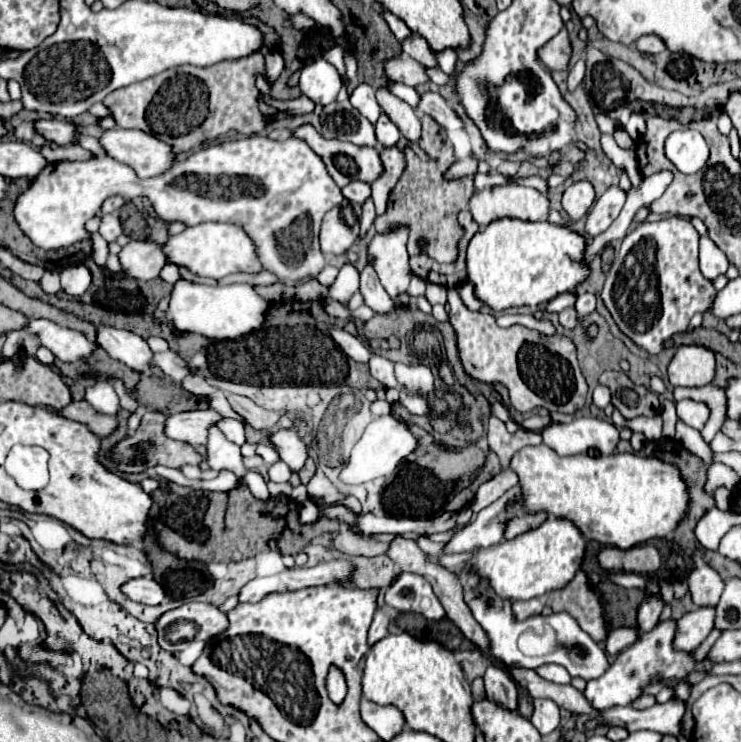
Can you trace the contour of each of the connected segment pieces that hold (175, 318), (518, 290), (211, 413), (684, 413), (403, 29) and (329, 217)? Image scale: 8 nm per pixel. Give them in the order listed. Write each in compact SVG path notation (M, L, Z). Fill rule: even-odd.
M179 280L170 295L167 317L175 330L197 332L211 340L233 340L253 330L259 330L265 320L265 312L267 302L249 284L207 286Z
M499 218L481 226L469 240L465 250L467 280L473 284L475 298L495 312L513 306L537 306L563 292L573 292L589 276L583 252L585 238L565 226Z
M213 408L207 410L189 410L189 412L179 412L171 414L165 420L165 434L169 438L189 442L196 448L207 444L207 430L211 424L215 424L221 418L219 412Z
M679 400L675 402L677 416L681 422L687 426L693 426L697 430L703 430L705 422L709 420L709 406L705 402L695 402L695 400Z
M381 8L381 14L383 14L385 22L389 24L389 28L391 28L391 32L395 34L397 40L403 40L403 38L407 38L407 36L411 34L411 30L407 28L407 24L405 24L401 18L395 18L395 14L391 14L389 10L383 10L383 8Z
M343 200L339 206L329 210L321 226L321 252L323 254L345 254L359 234L359 214L355 206Z

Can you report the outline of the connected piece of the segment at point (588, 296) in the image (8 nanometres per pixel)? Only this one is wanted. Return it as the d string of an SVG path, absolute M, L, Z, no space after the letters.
M593 292L579 294L579 298L575 302L575 310L579 312L579 316L589 316L595 310L595 294Z

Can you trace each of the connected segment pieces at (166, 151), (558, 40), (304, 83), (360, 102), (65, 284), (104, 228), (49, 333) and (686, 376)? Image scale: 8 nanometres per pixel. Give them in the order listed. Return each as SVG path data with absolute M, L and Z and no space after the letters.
M103 130L99 144L107 156L131 166L139 178L163 174L175 164L177 158L165 142L143 130Z
M563 28L555 38L551 38L539 50L539 58L549 70L567 70L567 64L569 64L569 58L571 58L569 32Z
M323 58L311 62L301 72L299 90L317 106L325 106L333 102L339 94L339 88L341 88L341 78L337 68Z
M359 84L353 92L351 92L351 96L349 96L349 100L351 100L351 104L369 120L369 122L377 122L377 118L379 118L379 114L381 114L381 108L379 108L379 104L377 104L377 100L375 100L375 88L371 88L369 84Z
M75 264L69 266L65 270L59 272L61 274L61 288L69 294L69 296L79 296L83 294L89 284L91 284L91 272L87 270L85 264Z
M105 214L105 216L101 216L101 224L99 224L99 230L97 230L97 232L99 232L107 242L115 242L115 240L121 236L121 232L123 232L119 216L117 216L117 214Z
M43 318L29 320L25 330L35 334L41 346L49 348L55 354L55 358L63 362L75 362L79 358L89 356L95 350L95 346L83 334L63 328L51 320L43 320Z
M679 346L667 364L673 386L705 386L713 380L715 356L705 346Z

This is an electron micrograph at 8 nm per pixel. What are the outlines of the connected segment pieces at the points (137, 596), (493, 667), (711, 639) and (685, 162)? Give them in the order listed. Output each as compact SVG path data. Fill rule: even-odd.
M141 576L141 578L131 578L121 586L121 592L143 604L161 604L165 598L165 590L151 578L151 576Z
M489 662L483 680L491 702L499 702L503 710L517 710L517 686L505 668L501 668L497 662Z
M713 630L713 632L711 632L711 634L709 634L701 644L699 644L699 648L691 654L691 656L695 658L695 662L701 662L701 660L703 660L703 656L705 656L705 654L707 654L707 650L715 644L715 640L719 638L719 634L721 634L719 630Z
M679 130L671 136L671 162L683 174L699 172L709 158L709 146L697 130Z

